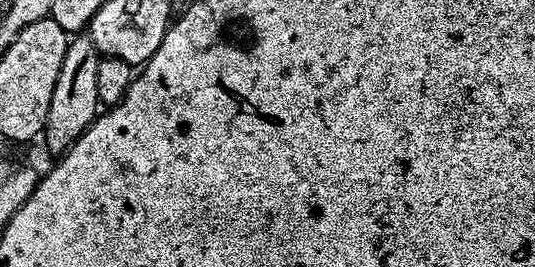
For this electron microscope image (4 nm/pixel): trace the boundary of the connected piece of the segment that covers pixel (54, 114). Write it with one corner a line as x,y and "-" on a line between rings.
79,33
68,42
65,61
61,65
61,73
57,73
57,85
53,85
53,101
49,101
49,113
45,117
42,142
47,142
47,147
54,153
62,153
70,149
81,137
81,133
89,127
95,116
100,114
101,104
97,93
97,67
100,54
95,50
95,43
90,34

